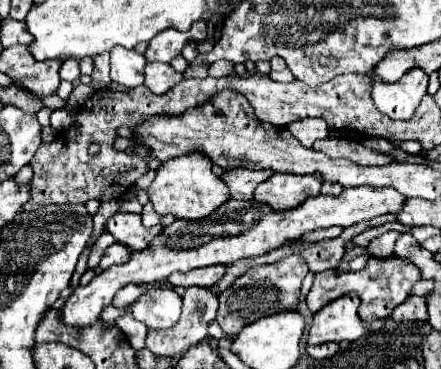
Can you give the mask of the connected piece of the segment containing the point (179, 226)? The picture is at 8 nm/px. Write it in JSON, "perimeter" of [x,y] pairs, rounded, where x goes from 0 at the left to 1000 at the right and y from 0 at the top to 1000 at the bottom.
{"perimeter":[[[803,507],[803,512],[780,512],[762,534],[721,528],[721,534],[694,539],[685,556],[676,556],[676,566],[662,566],[649,577],[621,577],[608,556],[594,556],[580,545],[522,539],[458,599],[413,599],[413,593],[395,599],[390,610],[367,621],[367,631],[354,642],[349,659],[340,659],[336,675],[304,680],[290,713],[231,734],[195,778],[172,778],[168,794],[154,805],[154,816],[145,821],[141,870],[150,881],[177,881],[177,886],[213,881],[231,837],[254,821],[263,789],[290,767],[308,767],[308,772],[354,767],[354,762],[372,762],[385,740],[426,740],[435,729],[454,729],[472,718],[517,718],[544,702],[585,696],[617,675],[630,675],[653,648],[676,648],[689,631],[726,615],[753,615],[753,610],[794,615],[803,604],[834,599],[857,583],[875,583],[875,577],[898,583],[912,566],[912,550],[921,550],[921,534],[912,534],[912,523],[884,507],[857,507],[857,512]]]}

